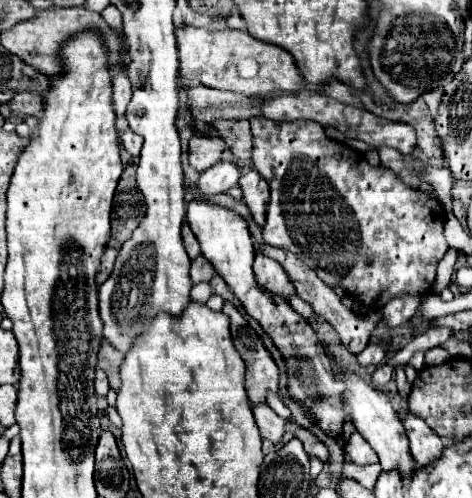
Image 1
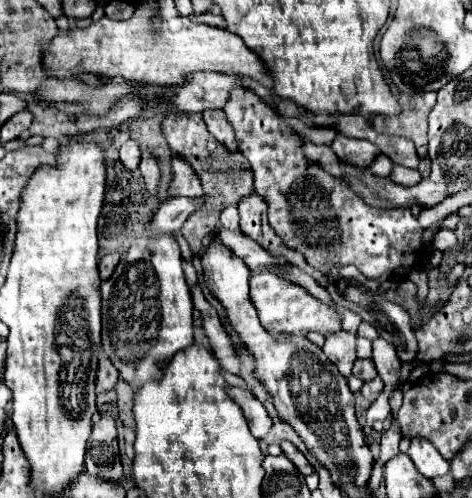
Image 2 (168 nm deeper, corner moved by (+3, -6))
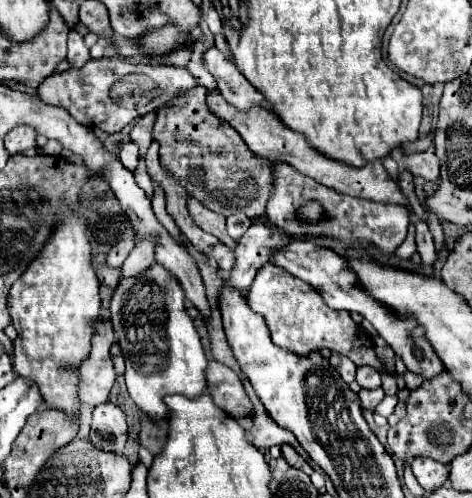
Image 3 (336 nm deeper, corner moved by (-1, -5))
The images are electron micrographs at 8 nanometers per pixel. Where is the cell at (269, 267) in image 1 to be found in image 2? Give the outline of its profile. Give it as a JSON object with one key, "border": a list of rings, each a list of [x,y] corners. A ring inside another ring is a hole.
{"border":[[[261,272],[251,276],[251,302],[259,312],[261,324],[271,332],[287,332],[287,334],[297,334],[297,336],[307,336],[309,330],[329,334],[337,332],[341,328],[341,318],[335,314],[333,308],[325,306],[317,298],[313,298],[305,288],[277,276],[271,272]]]}

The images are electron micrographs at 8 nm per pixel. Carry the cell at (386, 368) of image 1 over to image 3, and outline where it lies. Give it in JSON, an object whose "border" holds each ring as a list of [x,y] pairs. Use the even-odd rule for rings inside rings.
{"border":[[[361,389],[359,391],[359,401],[361,401],[361,409],[369,409],[375,411],[377,403],[385,397],[383,389]]]}

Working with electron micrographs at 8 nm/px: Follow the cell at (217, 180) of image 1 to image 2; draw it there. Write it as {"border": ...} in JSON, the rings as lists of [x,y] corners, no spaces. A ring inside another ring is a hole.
{"border":[[[205,194],[191,200],[185,196],[177,196],[177,198],[167,198],[159,210],[157,216],[153,218],[153,230],[155,232],[175,232],[183,226],[183,222],[187,220],[189,214],[193,214],[195,210],[199,210],[205,202]]]}

